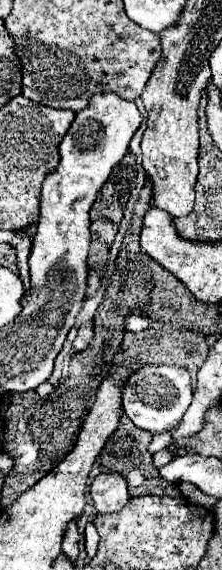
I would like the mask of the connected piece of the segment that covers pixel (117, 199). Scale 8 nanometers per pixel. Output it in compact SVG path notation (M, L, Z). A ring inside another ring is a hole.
M127 153L127 157L123 157L119 161L119 165L113 169L109 179L97 193L97 199L91 207L91 219L95 221L99 217L105 217L119 225L123 219L123 209L125 209L135 185L137 185L137 197L139 197L139 191L145 185L145 171L137 163L135 155Z

